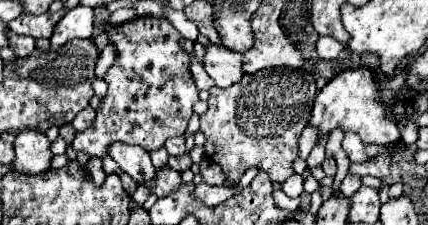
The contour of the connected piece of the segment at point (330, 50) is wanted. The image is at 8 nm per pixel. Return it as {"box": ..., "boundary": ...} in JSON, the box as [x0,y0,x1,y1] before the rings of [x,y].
{"box":[317,37,345,59],"boundary":[[[319,37],[319,41],[317,41],[317,55],[321,59],[333,59],[343,49],[345,49],[345,45],[339,43],[339,41],[335,41],[333,37]]]}

